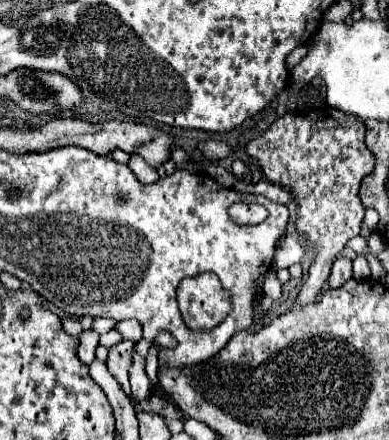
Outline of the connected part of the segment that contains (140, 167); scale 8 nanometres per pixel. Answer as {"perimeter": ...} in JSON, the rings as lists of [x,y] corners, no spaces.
{"perimeter":[[[131,158],[129,160],[129,168],[137,176],[137,180],[143,182],[143,184],[153,184],[153,182],[159,180],[157,170],[155,168],[149,168],[149,164],[143,158]]]}

